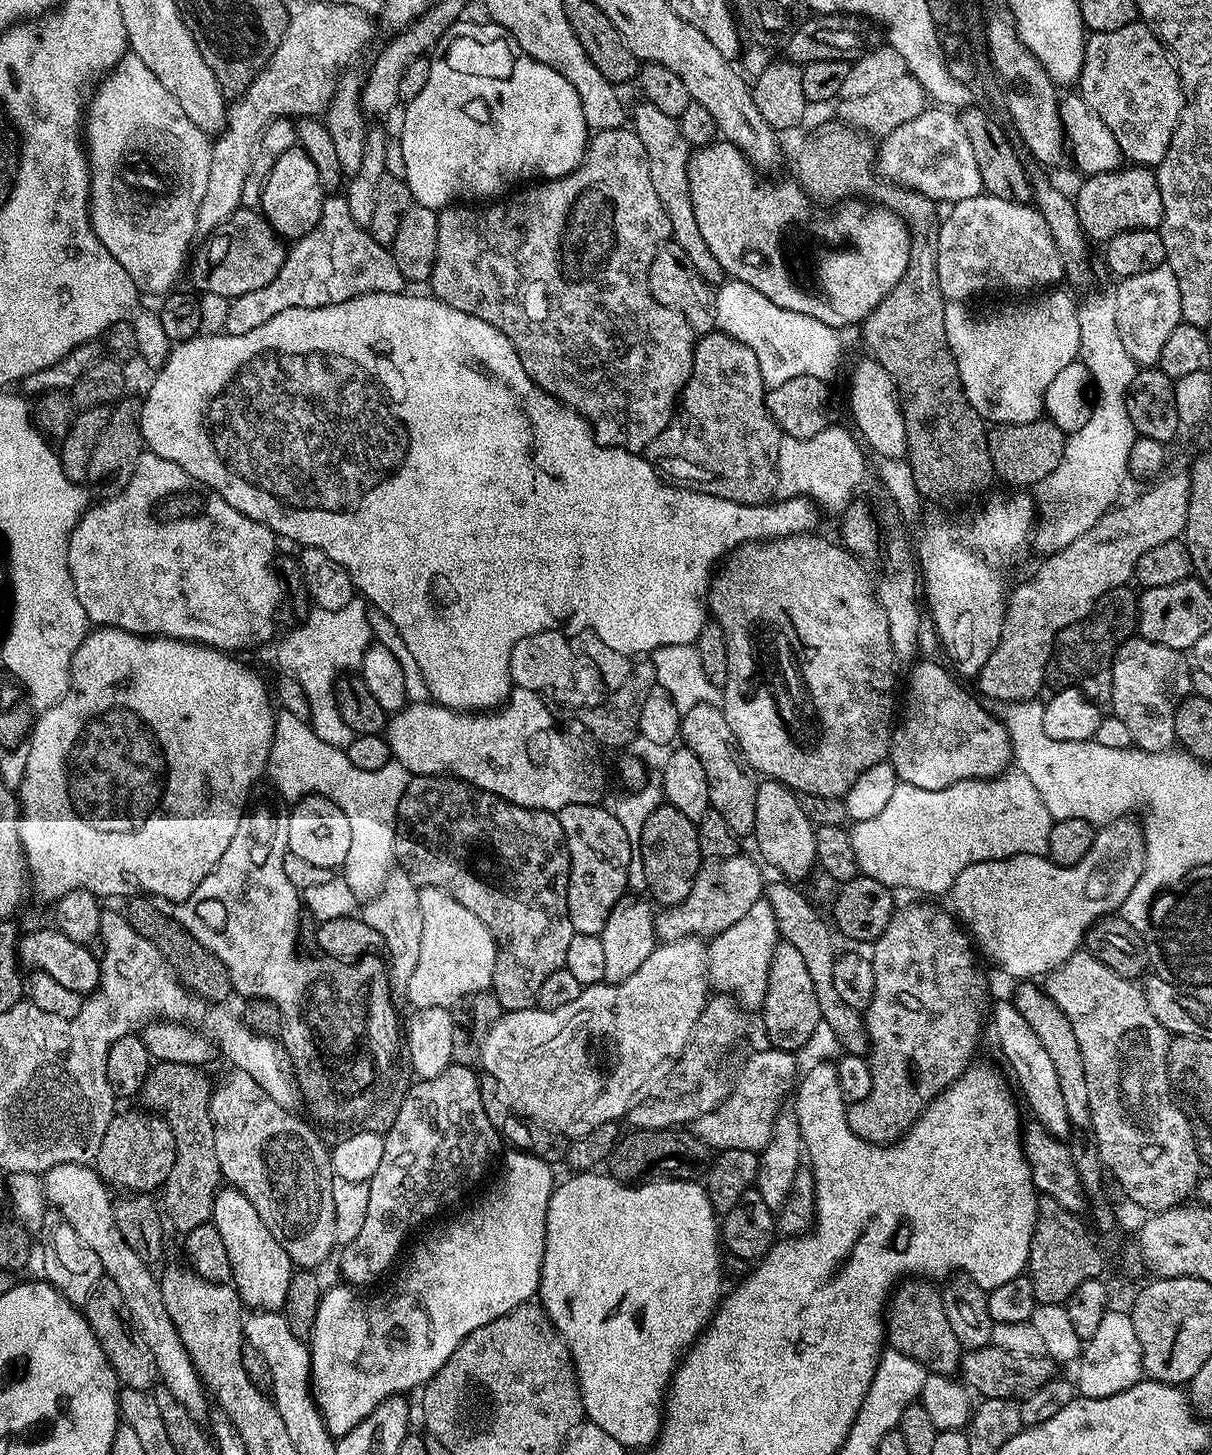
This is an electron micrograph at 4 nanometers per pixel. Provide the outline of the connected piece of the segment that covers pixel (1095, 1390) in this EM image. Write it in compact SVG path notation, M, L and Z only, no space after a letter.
M1110 1310L1102 1318L1097 1332L1083 1345L1074 1383L1079 1395L1090 1398L1106 1398L1118 1394L1142 1379L1142 1350L1138 1346L1138 1334L1134 1334L1134 1322L1127 1311Z

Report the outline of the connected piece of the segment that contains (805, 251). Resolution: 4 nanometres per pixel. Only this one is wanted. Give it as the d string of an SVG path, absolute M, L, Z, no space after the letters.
M718 138L714 143L707 144L704 148L697 148L689 155L688 158L688 181L690 182L690 198L694 202L694 218L698 221L698 230L702 234L702 238L706 241L706 246L710 246L710 254L714 254L714 258L718 258L718 266L722 266L722 270L731 279L746 282L746 286L754 286L754 290L758 290L760 294L766 294L766 298L770 298L770 302L774 302L776 306L782 306L784 310L794 310L798 314L806 314L810 318L818 318L818 322L826 322L826 326L837 330L845 330L851 324L859 325L865 320L871 312L878 306L878 302L890 294L890 290L899 282L908 269L910 260L910 250L912 249L912 235L908 233L908 221L900 217L897 212L892 212L888 208L882 207L875 202L869 202L864 198L853 198L837 203L831 209L829 216L824 216L820 220L820 248L816 248L812 252L812 207L813 201L807 192L800 186L800 181L795 178L789 180L759 180L757 169L748 163L748 160L738 150L738 146L734 146L723 138Z

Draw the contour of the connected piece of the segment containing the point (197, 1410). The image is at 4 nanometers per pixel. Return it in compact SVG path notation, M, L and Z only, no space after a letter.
M88 1164L54 1166L49 1172L43 1173L42 1183L45 1201L60 1213L63 1220L74 1226L78 1238L82 1238L82 1242L86 1242L86 1246L90 1246L90 1250L98 1254L98 1262L102 1262L104 1275L118 1285L122 1302L126 1302L126 1310L130 1310L132 1325L138 1330L142 1342L146 1342L146 1346L150 1346L150 1351L154 1353L159 1383L169 1389L170 1394L174 1394L174 1398L182 1402L182 1406L186 1406L191 1416L207 1417L210 1402L206 1397L202 1378L192 1363L182 1338L176 1333L174 1322L166 1314L157 1273L148 1269L151 1268L149 1261L138 1258L138 1254L130 1250L126 1238L122 1238L122 1230L118 1230L114 1199L111 1196L113 1193L109 1185L104 1183L95 1167Z

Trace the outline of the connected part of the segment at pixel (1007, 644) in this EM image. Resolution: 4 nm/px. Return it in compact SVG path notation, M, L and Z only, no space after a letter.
M1184 474L1167 476L1145 487L1148 489L1137 500L1130 501L1125 508L1116 506L1105 512L1104 516L1090 527L1090 530L1086 530L1071 544L1058 552L1045 555L1042 559L1044 561L1037 566L1036 573L1029 580L1022 581L1013 592L1011 589L1007 593L1002 634L998 638L998 646L994 646L990 658L986 658L980 673L974 678L977 688L975 691L985 701L996 700L995 702L1009 704L1037 699L1041 695L1040 687L1046 684L1048 663L1052 660L1052 647L1056 641L1056 635L1066 630L1066 626L1089 616L1092 613L1093 604L1098 598L1102 598L1102 594L1115 588L1125 587L1133 579L1138 558L1142 558L1146 550L1154 546L1162 546L1162 542L1180 540L1183 537L1186 510L1190 508L1190 482Z

